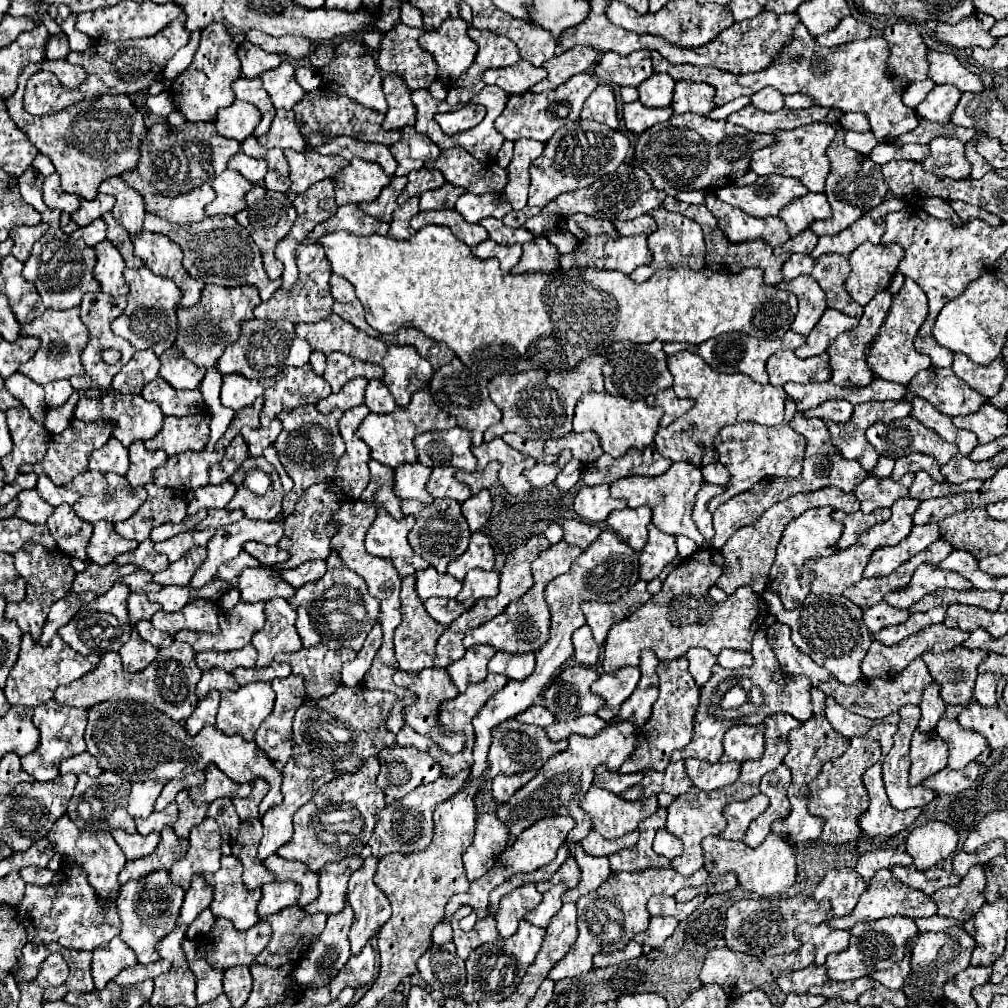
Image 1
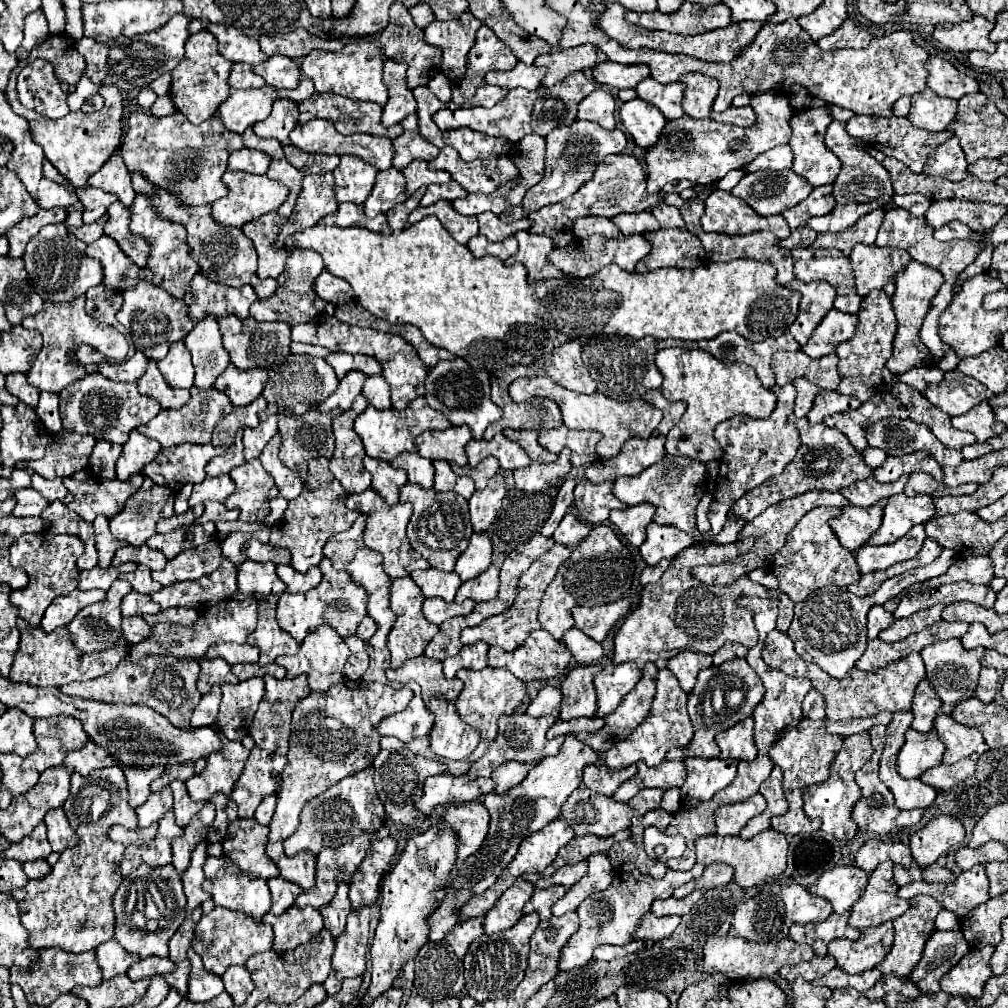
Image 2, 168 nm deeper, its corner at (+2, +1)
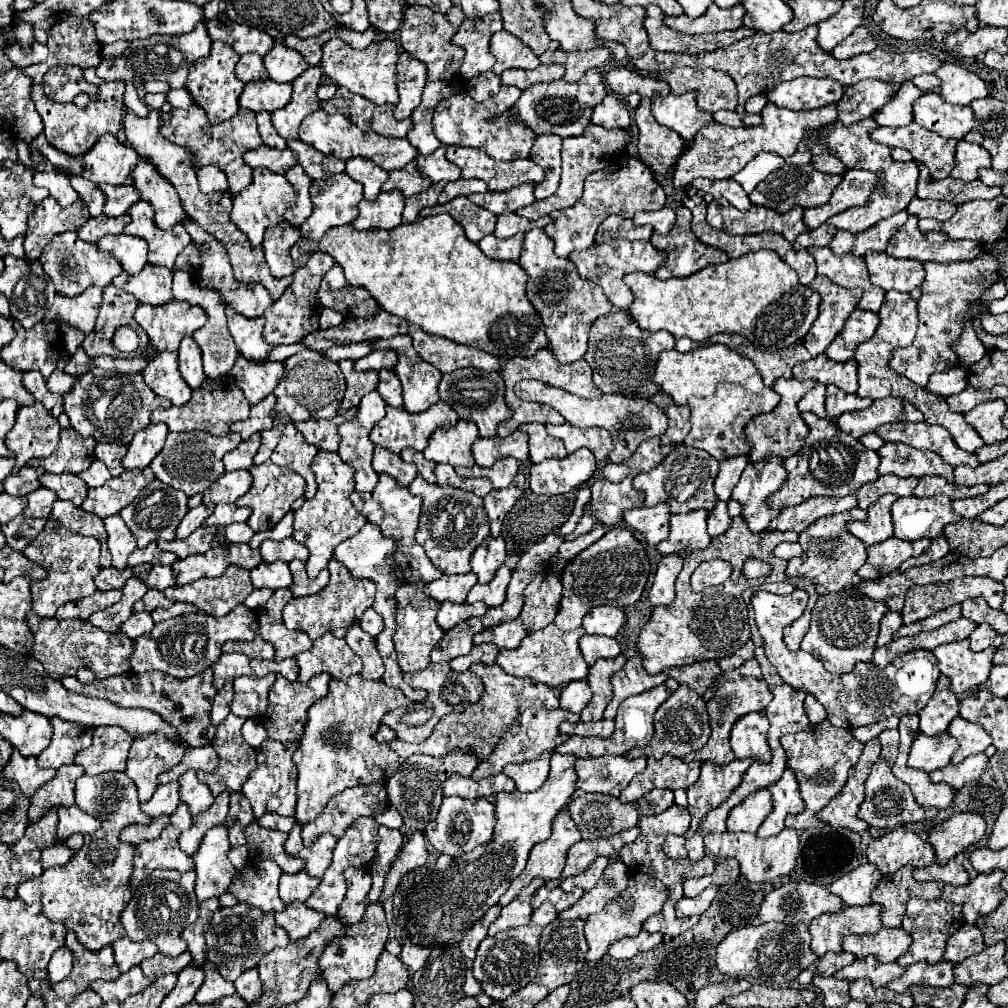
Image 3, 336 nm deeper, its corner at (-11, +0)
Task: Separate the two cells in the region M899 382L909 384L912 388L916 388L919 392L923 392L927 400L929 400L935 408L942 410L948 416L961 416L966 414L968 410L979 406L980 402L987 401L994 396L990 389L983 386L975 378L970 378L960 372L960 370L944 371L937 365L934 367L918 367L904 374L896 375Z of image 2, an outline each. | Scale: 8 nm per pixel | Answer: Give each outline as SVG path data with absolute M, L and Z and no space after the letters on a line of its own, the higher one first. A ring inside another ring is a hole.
M937 365L934 367L918 367L904 374L896 375L899 382L909 384L919 392L925 392L930 385L936 385L942 382L945 377L945 371Z
M955 369L945 371L942 382L930 385L924 396L935 408L954 417L966 414L974 406L979 406L980 402L992 398L994 393L975 378L970 378Z

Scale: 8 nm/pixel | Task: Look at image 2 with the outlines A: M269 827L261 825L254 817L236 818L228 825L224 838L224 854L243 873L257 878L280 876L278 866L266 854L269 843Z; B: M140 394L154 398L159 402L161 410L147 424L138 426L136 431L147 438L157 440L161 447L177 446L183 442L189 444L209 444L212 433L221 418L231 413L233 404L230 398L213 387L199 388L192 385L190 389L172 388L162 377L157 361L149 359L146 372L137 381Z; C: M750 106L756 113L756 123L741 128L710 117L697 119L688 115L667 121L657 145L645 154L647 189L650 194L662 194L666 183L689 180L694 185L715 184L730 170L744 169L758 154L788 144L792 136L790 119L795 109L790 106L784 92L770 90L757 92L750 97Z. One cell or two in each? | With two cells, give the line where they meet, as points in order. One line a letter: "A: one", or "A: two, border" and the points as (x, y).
A: one
B: two, border (189, 389), (189, 399), (183, 405), (176, 408), (161, 409)
C: one

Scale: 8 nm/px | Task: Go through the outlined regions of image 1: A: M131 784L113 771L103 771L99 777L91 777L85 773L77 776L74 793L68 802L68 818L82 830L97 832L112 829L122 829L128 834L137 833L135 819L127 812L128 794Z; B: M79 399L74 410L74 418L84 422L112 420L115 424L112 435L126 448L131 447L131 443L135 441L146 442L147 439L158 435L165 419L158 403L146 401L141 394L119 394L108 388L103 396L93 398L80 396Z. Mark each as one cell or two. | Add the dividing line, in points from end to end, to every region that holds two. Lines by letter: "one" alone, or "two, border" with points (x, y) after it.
A: one
B: one

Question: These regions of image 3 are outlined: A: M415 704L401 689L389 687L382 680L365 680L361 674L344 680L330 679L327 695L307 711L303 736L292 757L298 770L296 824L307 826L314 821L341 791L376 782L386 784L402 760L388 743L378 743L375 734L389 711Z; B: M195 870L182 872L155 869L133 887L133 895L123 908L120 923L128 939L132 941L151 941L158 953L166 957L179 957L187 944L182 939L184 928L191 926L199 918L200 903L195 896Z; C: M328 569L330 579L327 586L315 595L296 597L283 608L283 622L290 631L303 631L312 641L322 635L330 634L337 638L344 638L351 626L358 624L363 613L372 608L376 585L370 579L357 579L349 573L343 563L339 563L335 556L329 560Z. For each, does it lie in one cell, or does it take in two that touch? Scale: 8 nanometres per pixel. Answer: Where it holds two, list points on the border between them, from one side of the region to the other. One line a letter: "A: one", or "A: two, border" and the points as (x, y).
A: one
B: one
C: one

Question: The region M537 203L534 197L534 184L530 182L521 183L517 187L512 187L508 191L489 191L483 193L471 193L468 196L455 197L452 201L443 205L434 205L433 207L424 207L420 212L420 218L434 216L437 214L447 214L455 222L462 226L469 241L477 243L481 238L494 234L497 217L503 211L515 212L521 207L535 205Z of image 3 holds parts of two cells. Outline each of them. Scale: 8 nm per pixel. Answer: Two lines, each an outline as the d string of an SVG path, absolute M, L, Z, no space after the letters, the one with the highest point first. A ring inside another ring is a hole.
M530 182L521 183L508 191L489 191L483 193L471 193L469 201L476 206L487 209L489 212L499 215L503 211L515 212L521 207L535 205L534 184Z
M468 196L455 197L452 201L443 205L424 207L420 212L420 218L447 214L455 222L462 226L469 241L477 243L481 238L494 234L498 215L476 206L469 201Z

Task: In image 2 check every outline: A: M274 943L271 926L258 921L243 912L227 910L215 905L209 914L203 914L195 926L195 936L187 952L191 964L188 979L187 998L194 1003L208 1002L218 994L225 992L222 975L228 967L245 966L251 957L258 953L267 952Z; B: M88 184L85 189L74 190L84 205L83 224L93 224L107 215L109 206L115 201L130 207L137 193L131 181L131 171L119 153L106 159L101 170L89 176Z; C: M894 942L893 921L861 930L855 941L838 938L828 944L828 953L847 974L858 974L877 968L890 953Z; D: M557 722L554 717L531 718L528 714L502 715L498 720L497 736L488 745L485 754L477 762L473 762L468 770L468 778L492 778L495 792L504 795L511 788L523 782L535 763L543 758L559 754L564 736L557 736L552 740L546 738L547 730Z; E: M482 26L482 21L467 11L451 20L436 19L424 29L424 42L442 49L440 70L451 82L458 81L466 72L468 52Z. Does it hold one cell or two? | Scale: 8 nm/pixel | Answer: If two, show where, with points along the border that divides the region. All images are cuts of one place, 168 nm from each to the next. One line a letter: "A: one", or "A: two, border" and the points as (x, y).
A: two, border (191, 946), (201, 958), (203, 967), (220, 977)
B: two, border (89, 185), (113, 193), (117, 200)
C: one
D: two, border (534, 763), (512, 760), (497, 767), (491, 776)
E: one

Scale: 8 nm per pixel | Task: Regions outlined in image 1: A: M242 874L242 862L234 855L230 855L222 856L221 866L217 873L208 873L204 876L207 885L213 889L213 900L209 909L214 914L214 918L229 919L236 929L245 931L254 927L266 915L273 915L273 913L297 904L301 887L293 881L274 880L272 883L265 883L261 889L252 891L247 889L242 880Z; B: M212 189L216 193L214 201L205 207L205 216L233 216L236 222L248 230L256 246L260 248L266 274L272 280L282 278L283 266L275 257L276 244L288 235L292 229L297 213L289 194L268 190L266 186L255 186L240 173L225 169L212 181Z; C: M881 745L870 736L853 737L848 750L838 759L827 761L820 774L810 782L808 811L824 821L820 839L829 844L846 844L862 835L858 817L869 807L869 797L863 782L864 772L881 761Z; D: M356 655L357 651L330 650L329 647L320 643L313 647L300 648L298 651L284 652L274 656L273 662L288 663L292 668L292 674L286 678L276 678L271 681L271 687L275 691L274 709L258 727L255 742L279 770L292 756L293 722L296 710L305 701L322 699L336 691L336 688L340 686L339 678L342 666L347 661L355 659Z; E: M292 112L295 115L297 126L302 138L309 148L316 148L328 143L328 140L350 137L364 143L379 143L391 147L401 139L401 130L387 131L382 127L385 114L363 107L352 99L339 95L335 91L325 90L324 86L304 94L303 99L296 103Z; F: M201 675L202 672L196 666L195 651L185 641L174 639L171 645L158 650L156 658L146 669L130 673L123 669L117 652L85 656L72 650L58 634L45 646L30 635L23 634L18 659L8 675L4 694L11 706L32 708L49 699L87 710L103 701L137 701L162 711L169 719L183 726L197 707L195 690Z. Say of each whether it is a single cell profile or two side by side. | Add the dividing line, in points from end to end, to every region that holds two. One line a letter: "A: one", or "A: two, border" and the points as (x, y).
A: two, border (261, 889), (261, 896), (256, 906), (257, 915), (261, 919)
B: two, border (255, 186), (244, 196), (245, 206), (233, 216)
C: one
D: two, border (292, 674), (299, 674), (301, 676), (305, 700)
E: one
F: two, border (101, 656), (98, 662), (86, 673), (68, 684), (60, 685), (53, 692), (53, 698)

